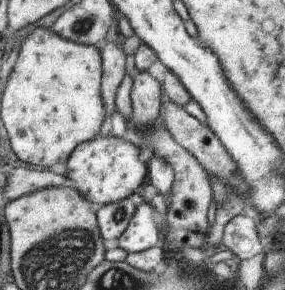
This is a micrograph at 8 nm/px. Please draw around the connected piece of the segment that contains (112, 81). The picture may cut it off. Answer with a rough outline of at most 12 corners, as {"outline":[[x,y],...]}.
{"outline":[[121,42],[96,46],[102,58],[100,98],[106,117],[124,78]]}

